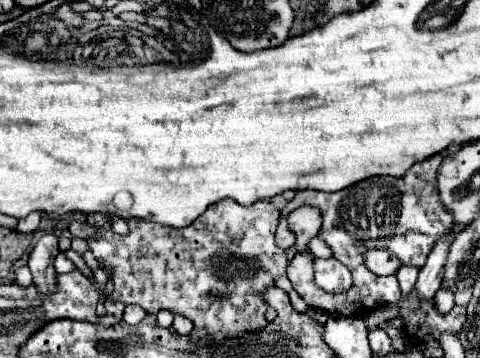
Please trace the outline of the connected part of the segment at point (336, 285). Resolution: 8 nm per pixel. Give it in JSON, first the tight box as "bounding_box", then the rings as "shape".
{"bounding_box":[314,260,350,292],"shape":[[[314,260],[314,274],[318,286],[322,286],[326,292],[342,292],[350,288],[350,270],[342,266],[338,260]]]}

